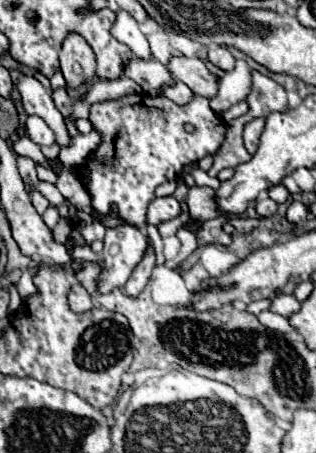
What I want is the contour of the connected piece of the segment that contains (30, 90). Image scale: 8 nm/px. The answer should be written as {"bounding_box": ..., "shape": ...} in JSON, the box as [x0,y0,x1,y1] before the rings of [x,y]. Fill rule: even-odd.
{"bounding_box":[17,76,71,148],"shape":[[[21,76],[19,84],[17,84],[17,90],[19,90],[21,100],[23,100],[23,110],[27,114],[35,114],[35,116],[43,118],[47,122],[47,126],[55,132],[57,144],[61,148],[69,146],[71,144],[71,136],[67,132],[65,118],[55,108],[49,92],[33,76]]]}

